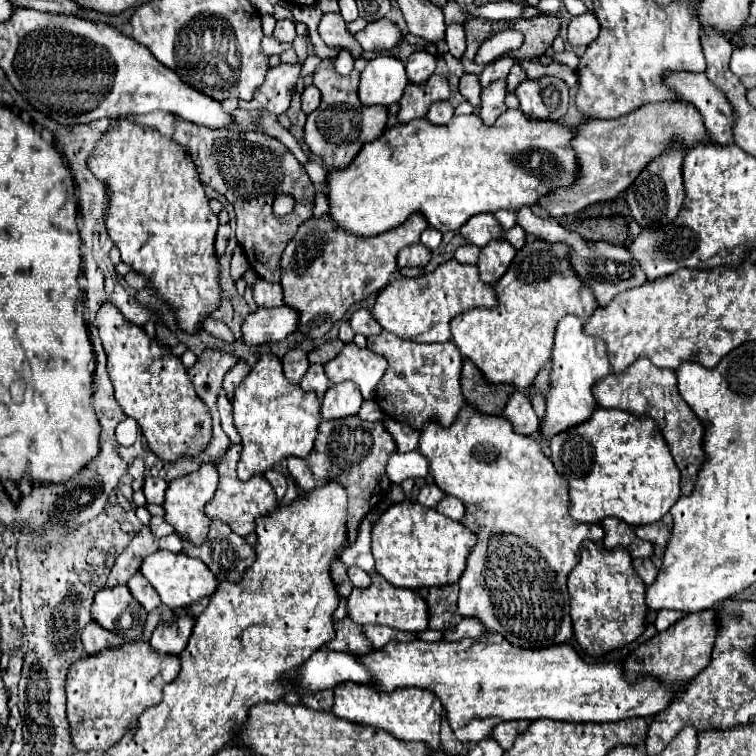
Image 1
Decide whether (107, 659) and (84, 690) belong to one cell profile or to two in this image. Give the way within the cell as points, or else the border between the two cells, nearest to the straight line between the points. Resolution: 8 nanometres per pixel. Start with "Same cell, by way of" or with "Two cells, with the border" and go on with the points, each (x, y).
Same cell, by way of (83, 667)

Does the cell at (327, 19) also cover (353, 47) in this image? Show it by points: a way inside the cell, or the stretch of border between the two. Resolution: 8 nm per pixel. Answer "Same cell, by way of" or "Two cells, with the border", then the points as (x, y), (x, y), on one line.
Same cell, by way of (342, 32)

